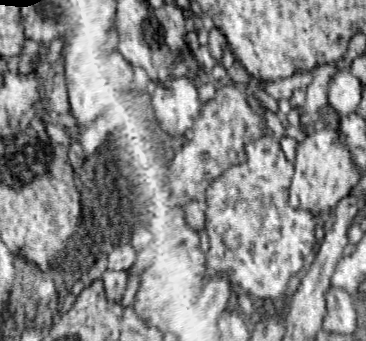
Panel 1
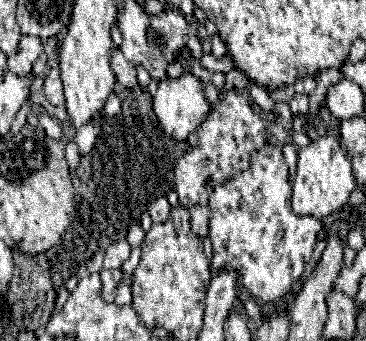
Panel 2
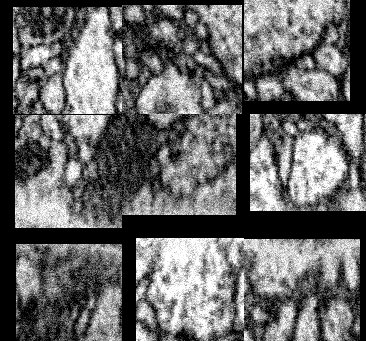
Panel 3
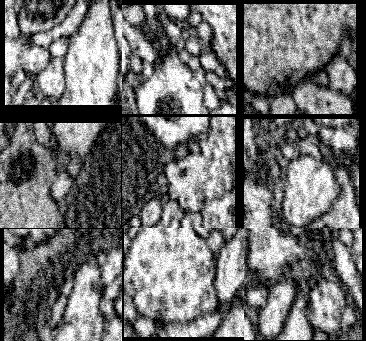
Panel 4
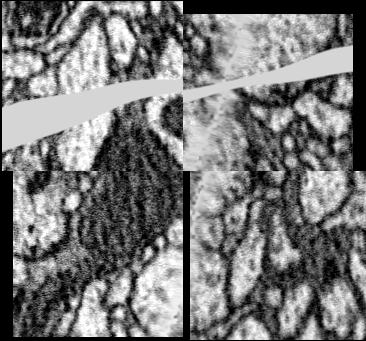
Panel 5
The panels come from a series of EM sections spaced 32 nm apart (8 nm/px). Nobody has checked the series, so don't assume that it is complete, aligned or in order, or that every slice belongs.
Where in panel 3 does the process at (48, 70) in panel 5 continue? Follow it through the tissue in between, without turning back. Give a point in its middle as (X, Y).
(52, 96)

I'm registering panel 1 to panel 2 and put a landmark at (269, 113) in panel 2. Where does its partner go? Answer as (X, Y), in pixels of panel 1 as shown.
(267, 108)

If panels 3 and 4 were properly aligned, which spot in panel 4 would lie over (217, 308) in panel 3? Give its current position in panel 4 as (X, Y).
(195, 293)

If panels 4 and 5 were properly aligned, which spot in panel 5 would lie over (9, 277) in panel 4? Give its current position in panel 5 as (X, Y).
(18, 285)

